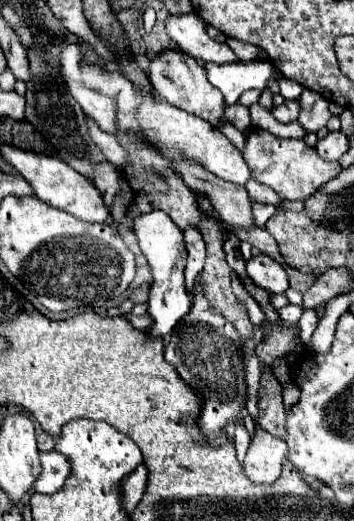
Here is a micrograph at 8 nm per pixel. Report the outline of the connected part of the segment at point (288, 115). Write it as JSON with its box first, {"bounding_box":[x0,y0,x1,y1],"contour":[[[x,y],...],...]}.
{"bounding_box":[271,101,299,123],"contour":[[[285,101],[281,107],[273,107],[271,115],[277,121],[281,121],[281,123],[297,121],[297,117],[299,117],[299,103],[297,101]]]}

